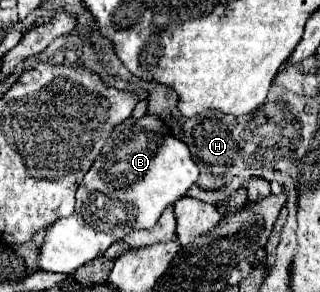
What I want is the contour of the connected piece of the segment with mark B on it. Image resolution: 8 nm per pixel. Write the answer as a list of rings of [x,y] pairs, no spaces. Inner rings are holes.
[[[156,116],[124,120],[114,128],[102,154],[86,172],[76,198],[78,212],[56,220],[48,230],[38,254],[38,268],[72,274],[86,262],[104,254],[118,238],[134,228],[152,228],[166,206],[180,200],[196,182],[198,166],[188,146],[174,138]]]

